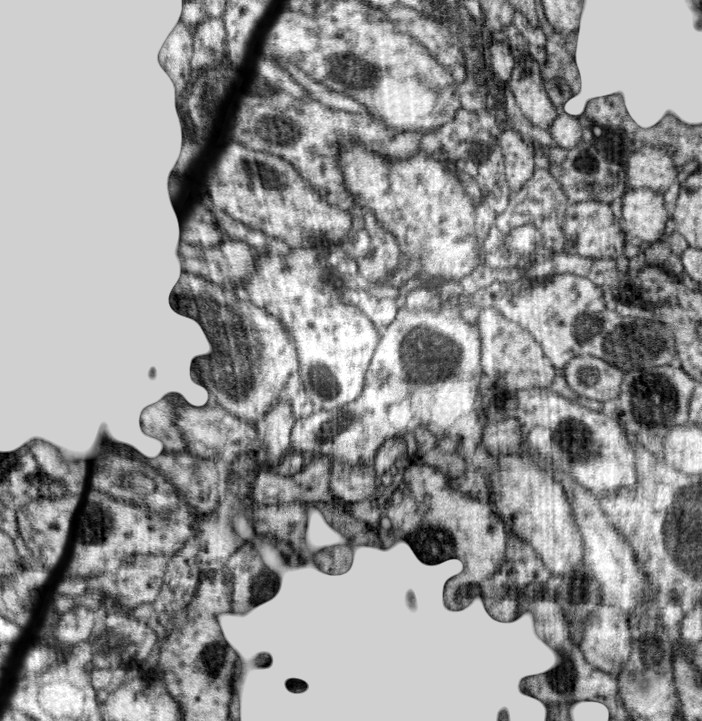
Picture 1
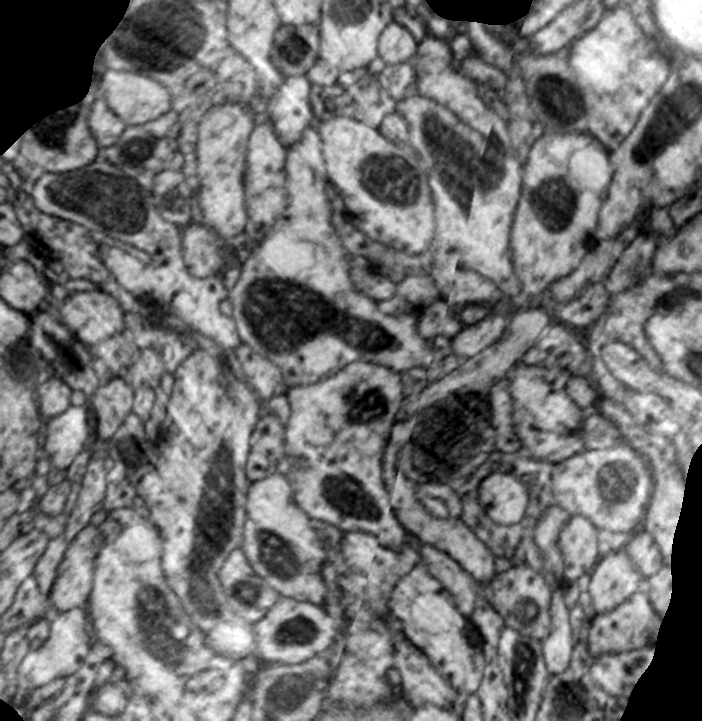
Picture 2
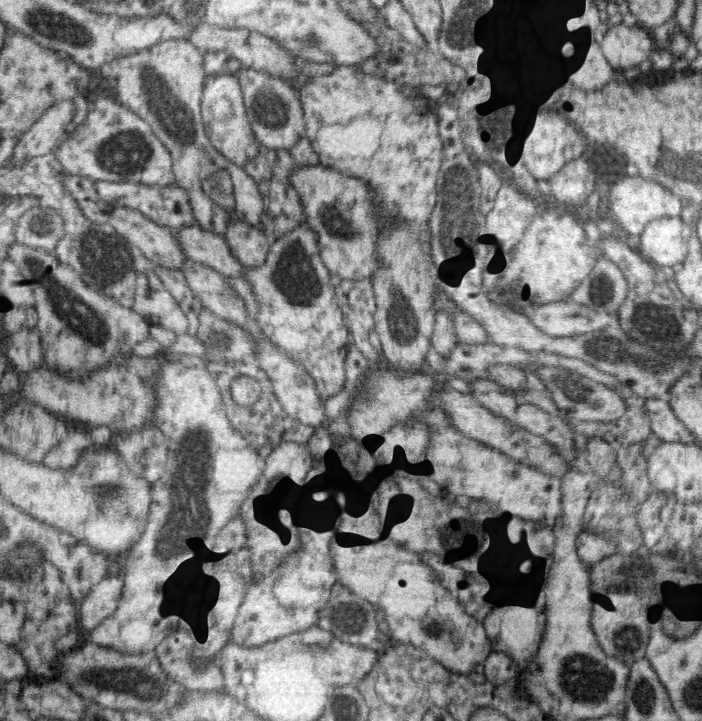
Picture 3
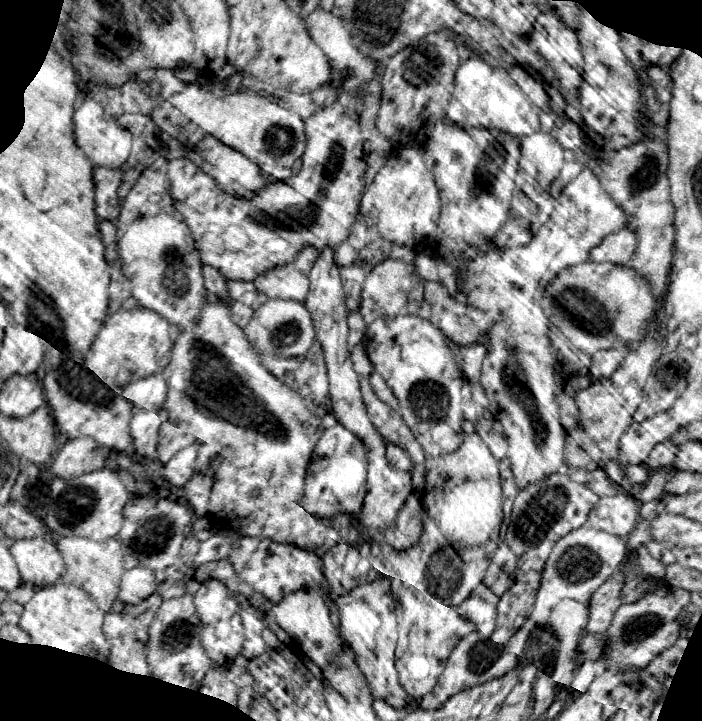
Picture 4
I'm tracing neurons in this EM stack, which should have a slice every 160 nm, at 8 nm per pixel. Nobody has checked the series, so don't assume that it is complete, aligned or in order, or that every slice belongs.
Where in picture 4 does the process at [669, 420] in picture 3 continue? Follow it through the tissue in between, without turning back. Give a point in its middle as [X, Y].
[107, 183]

